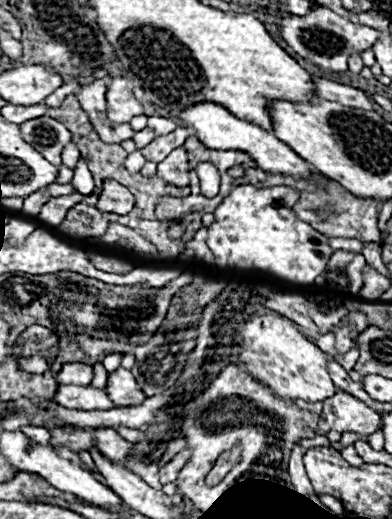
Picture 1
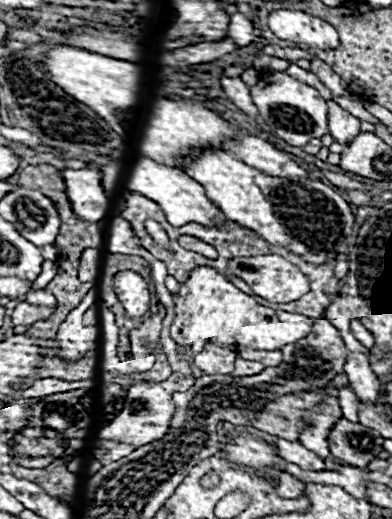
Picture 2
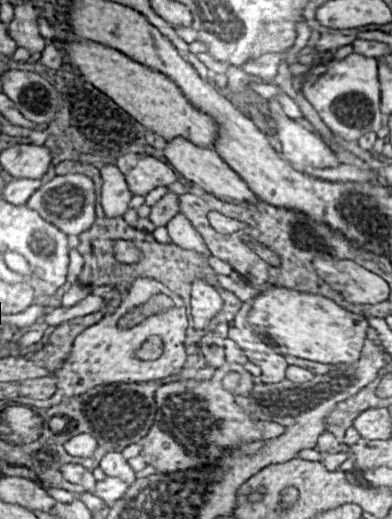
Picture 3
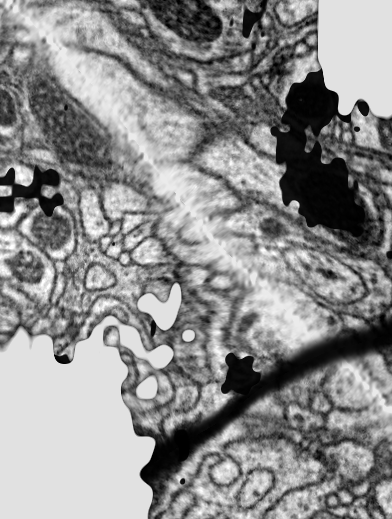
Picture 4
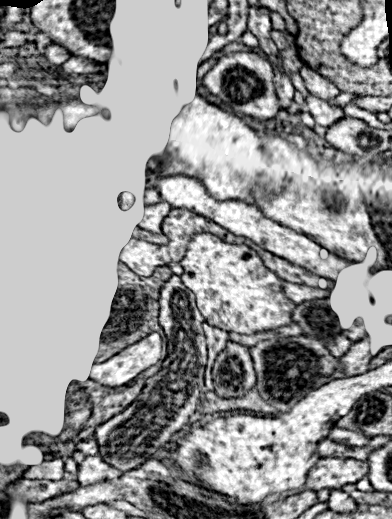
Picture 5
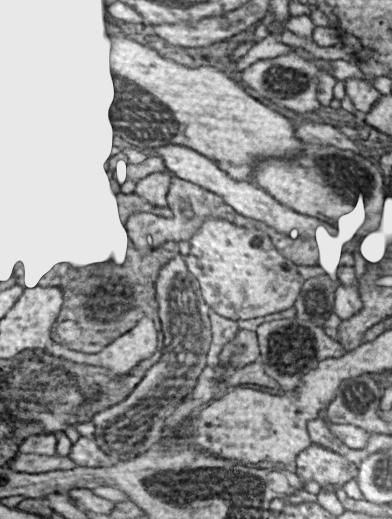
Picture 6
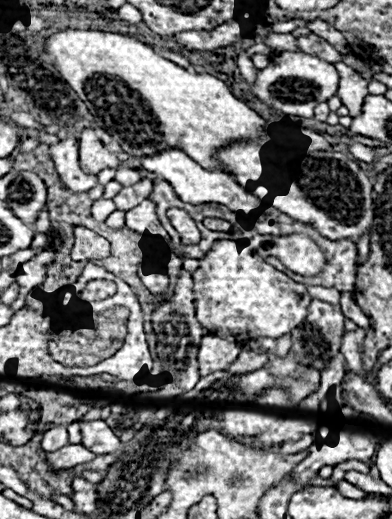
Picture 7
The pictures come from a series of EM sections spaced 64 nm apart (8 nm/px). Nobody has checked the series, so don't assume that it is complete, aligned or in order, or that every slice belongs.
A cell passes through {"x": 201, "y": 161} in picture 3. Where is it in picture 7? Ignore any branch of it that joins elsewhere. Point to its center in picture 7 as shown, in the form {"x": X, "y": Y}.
{"x": 196, "y": 185}

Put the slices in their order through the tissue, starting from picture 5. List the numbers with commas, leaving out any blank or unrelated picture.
5, 6, 1, 7, 2, 4, 3

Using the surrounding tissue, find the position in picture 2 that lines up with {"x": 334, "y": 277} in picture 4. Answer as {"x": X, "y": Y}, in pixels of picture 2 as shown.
{"x": 282, "y": 278}

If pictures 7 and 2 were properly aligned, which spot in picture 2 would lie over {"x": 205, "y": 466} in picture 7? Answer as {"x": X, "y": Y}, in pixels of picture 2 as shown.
{"x": 196, "y": 493}

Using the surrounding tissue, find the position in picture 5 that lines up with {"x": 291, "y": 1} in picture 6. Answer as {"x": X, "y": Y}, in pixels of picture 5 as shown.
{"x": 253, "y": 4}

